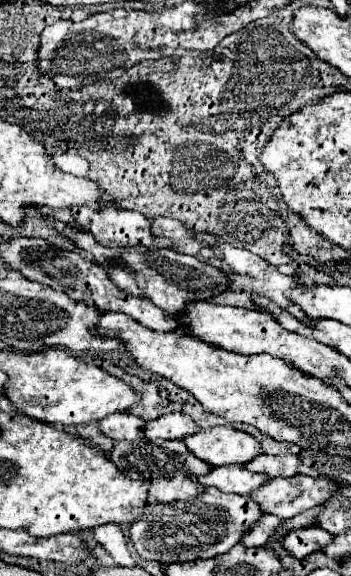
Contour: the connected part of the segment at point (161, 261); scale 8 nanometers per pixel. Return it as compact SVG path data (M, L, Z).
M59 222L59 232L63 236L67 236L71 242L75 242L75 246L81 252L85 252L87 256L93 256L93 260L107 270L109 278L113 278L113 282L117 282L117 286L121 286L121 290L125 290L127 294L133 294L133 296L149 298L155 306L161 306L161 310L181 312L185 302L207 300L207 298L223 292L229 282L225 278L225 274L221 270L213 268L211 264L201 262L195 256L179 254L171 248L163 248L163 250L107 248L107 246L97 244L93 234L73 228L65 222Z

